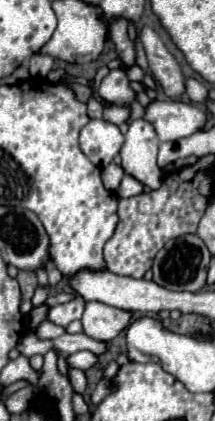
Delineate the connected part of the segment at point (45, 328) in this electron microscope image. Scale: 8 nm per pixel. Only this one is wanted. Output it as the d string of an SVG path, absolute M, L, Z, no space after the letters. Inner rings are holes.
M42 320L42 322L36 326L36 330L34 330L34 334L36 334L40 340L54 340L54 338L62 336L64 332L66 332L66 328L56 326L54 322L48 322L48 320Z

